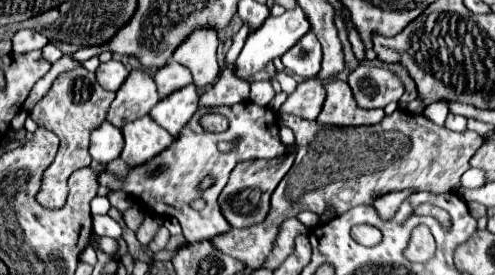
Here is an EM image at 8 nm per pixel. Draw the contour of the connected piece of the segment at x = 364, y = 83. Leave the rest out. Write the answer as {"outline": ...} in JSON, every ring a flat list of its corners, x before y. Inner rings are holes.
{"outline":[[358,64,348,76,348,84,360,108,384,108,390,102,398,102,404,94,404,84,388,68,368,64]]}

